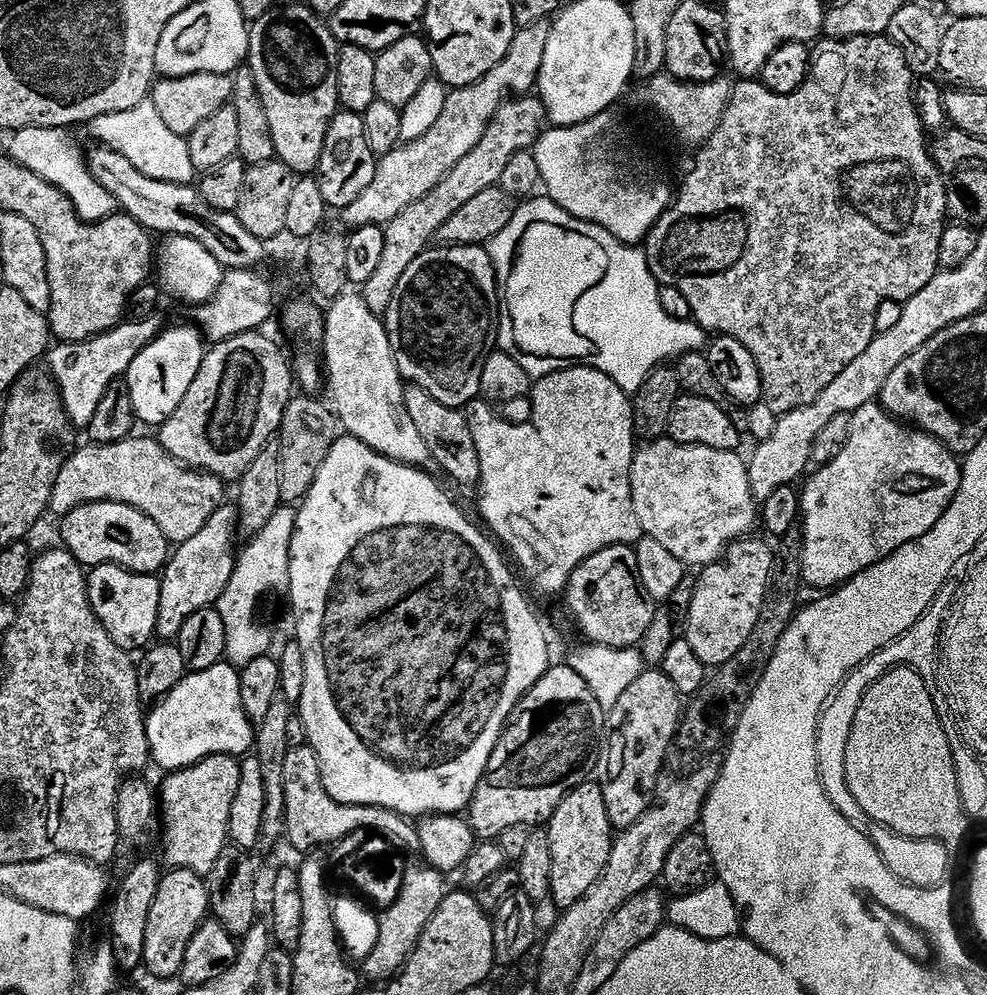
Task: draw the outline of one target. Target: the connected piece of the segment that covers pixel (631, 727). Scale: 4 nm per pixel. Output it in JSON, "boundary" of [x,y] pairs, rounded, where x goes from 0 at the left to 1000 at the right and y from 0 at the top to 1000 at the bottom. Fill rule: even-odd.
{"boundary":[[[653,673],[642,689],[630,697],[622,720],[628,736],[621,738],[621,748],[614,752],[616,785],[611,785],[610,791],[620,831],[631,834],[649,824],[666,803],[665,783],[673,772],[677,755],[682,755],[689,734],[691,701],[674,675]]]}

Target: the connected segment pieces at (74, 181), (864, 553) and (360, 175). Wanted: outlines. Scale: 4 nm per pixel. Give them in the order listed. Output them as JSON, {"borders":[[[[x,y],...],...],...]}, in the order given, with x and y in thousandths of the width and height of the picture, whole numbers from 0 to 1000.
{"borders":[[[[18,129],[11,134],[12,153],[14,160],[26,167],[34,175],[47,179],[55,188],[63,192],[73,200],[74,205],[85,209],[97,209],[100,205],[110,204],[109,192],[93,177],[89,170],[89,162],[86,154],[81,154],[77,141],[72,132],[63,129]]],[[[884,404],[873,408],[862,416],[863,435],[857,444],[857,448],[838,466],[828,469],[827,475],[819,482],[819,487],[810,495],[811,514],[813,516],[813,529],[815,527],[815,557],[811,559],[811,570],[813,583],[816,588],[823,591],[835,591],[831,593],[846,593],[852,587],[859,586],[869,577],[873,577],[881,569],[894,565],[902,557],[906,557],[914,549],[926,545],[930,541],[937,539],[943,531],[954,521],[954,517],[965,507],[965,502],[971,496],[973,485],[975,484],[975,466],[971,461],[970,455],[964,454],[950,440],[946,440],[941,434],[933,434],[927,428],[921,428],[913,424],[908,419],[903,418],[898,413],[896,407]]],[[[352,111],[341,112],[331,135],[330,147],[326,151],[322,170],[324,190],[333,210],[347,211],[363,203],[363,199],[371,195],[371,187],[379,183],[382,164],[383,158],[373,142],[368,116]]]]}

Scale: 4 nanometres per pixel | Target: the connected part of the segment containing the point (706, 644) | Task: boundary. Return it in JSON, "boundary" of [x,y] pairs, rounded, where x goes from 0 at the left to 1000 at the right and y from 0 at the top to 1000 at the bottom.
{"boundary":[[[751,541],[740,548],[738,554],[725,564],[712,572],[713,580],[709,588],[705,587],[701,596],[701,604],[697,607],[695,614],[695,629],[697,635],[695,641],[699,649],[703,649],[703,657],[721,673],[728,672],[729,668],[740,665],[752,649],[764,637],[764,629],[768,629],[768,621],[776,609],[780,599],[780,588],[784,574],[784,562],[782,563],[782,551],[774,543],[762,543],[763,541]]]}

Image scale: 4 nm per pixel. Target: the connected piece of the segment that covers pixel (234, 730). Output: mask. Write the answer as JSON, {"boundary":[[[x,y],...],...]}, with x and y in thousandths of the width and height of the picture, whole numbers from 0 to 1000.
{"boundary":[[[224,665],[213,669],[213,673],[196,675],[186,680],[185,685],[171,699],[157,709],[149,717],[150,750],[152,760],[166,771],[167,777],[179,776],[182,772],[191,772],[195,768],[205,766],[211,760],[246,761],[257,752],[257,728],[251,723],[247,713],[245,693],[243,692],[243,675],[234,666]]]}

